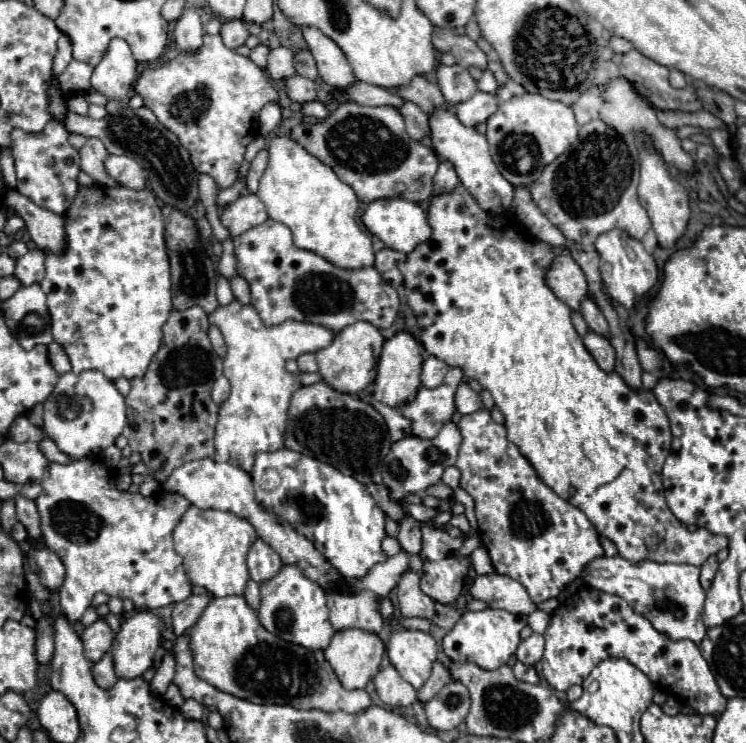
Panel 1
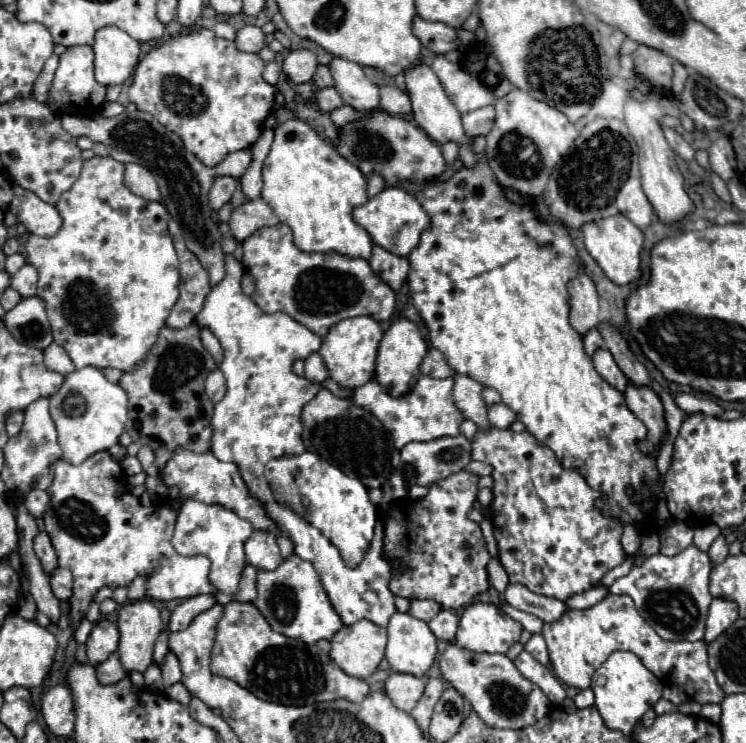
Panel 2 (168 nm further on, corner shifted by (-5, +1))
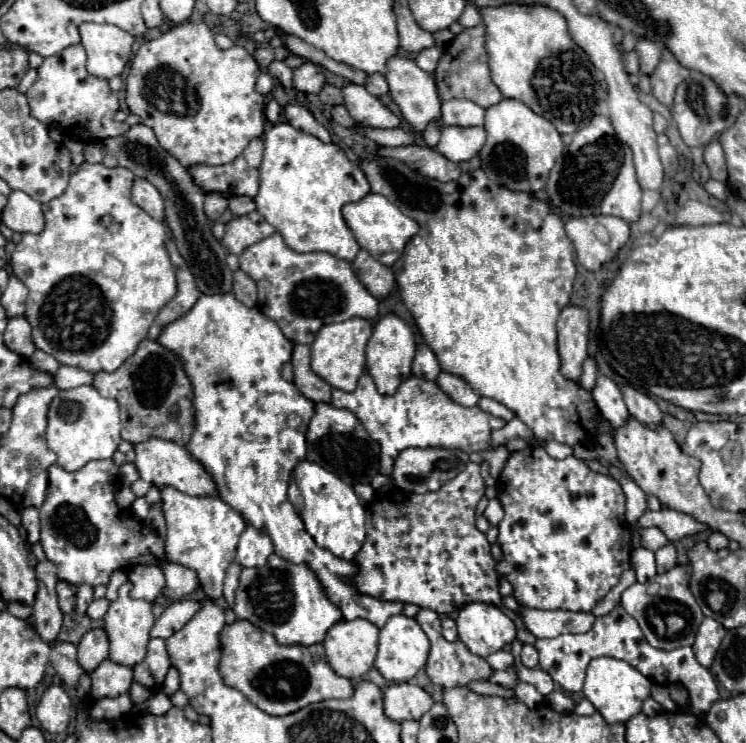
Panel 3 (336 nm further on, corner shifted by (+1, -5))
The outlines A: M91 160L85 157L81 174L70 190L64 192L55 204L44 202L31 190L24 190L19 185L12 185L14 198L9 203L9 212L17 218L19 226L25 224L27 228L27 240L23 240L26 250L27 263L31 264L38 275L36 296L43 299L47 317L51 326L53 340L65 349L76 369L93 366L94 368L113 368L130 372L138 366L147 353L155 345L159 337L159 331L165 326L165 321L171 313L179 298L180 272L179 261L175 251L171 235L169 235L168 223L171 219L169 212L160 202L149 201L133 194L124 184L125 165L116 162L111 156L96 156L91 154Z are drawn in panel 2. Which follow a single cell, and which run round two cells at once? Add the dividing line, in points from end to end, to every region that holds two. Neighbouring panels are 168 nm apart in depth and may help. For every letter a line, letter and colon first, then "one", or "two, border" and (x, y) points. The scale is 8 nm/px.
A: two, border (54, 204), (54, 208), (61, 219), (58, 229), (50, 236), (27, 234)

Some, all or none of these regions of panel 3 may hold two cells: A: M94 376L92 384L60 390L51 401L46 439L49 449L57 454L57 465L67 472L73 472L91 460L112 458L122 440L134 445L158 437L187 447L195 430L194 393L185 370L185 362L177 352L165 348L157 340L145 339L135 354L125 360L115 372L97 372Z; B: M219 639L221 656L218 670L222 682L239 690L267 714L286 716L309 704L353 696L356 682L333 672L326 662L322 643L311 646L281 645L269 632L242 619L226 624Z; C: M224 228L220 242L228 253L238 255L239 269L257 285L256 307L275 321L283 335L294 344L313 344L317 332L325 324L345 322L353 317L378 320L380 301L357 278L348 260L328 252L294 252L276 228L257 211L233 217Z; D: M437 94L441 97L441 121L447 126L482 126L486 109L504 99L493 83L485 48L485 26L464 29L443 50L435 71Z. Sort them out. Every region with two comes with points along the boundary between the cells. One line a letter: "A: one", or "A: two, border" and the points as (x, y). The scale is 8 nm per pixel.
A: two, border (92, 384), (104, 397), (112, 397), (116, 401), (121, 425), (120, 437), (122, 439)
B: one
C: two, border (276, 231), (248, 245), (237, 254)
D: two, border (442, 101), (452, 97), (462, 97), (471, 99), (486, 108)

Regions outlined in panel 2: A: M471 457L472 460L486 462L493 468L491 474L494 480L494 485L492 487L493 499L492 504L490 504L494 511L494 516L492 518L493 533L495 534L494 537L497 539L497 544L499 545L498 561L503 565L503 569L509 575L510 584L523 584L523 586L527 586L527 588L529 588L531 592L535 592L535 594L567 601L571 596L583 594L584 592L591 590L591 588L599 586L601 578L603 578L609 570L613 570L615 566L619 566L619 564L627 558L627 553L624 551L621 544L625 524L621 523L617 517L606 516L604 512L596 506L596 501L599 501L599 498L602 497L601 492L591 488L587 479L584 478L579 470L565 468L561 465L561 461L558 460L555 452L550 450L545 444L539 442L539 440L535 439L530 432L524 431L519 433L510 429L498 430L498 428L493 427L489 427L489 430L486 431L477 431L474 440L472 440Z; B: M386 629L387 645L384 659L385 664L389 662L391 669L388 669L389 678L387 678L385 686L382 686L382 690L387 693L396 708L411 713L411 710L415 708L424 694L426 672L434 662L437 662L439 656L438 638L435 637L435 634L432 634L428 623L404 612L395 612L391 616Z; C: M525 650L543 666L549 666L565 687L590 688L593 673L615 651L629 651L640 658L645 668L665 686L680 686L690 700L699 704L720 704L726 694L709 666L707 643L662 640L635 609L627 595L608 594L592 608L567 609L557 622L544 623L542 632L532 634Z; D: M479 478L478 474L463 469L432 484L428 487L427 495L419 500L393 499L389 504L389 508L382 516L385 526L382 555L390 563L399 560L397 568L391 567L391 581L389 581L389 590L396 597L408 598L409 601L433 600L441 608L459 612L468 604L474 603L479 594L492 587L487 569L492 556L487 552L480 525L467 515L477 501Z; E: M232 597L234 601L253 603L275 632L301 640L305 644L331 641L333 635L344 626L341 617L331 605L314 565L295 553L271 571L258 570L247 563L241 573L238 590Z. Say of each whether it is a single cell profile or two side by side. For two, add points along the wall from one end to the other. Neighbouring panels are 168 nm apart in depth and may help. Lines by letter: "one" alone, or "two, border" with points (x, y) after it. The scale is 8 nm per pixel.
A: one
B: two, border (389, 672), (410, 673), (424, 677)
C: two, border (540, 633), (547, 648), (549, 665)
D: one
E: two, border (258, 570), (255, 576), (256, 595), (252, 602)

